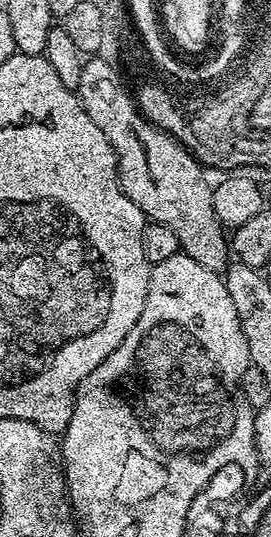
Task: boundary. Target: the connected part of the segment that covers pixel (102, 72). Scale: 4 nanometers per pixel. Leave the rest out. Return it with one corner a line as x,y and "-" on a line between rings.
94,55
86,59
83,74
79,77
79,86
75,91
87,118
91,118
91,122
95,122
99,130
103,130
103,138
107,138
117,155
117,174
121,189
152,223
162,224
173,231
177,247
184,255
190,256
207,270
224,273
231,260
231,244
227,239
226,229
217,221
213,209
213,189
210,181
205,181
205,176
197,165
198,157
185,145
176,142
168,131
165,133
163,129
156,128
151,121
145,120
144,114
137,109
124,78
115,69
117,68
103,57

